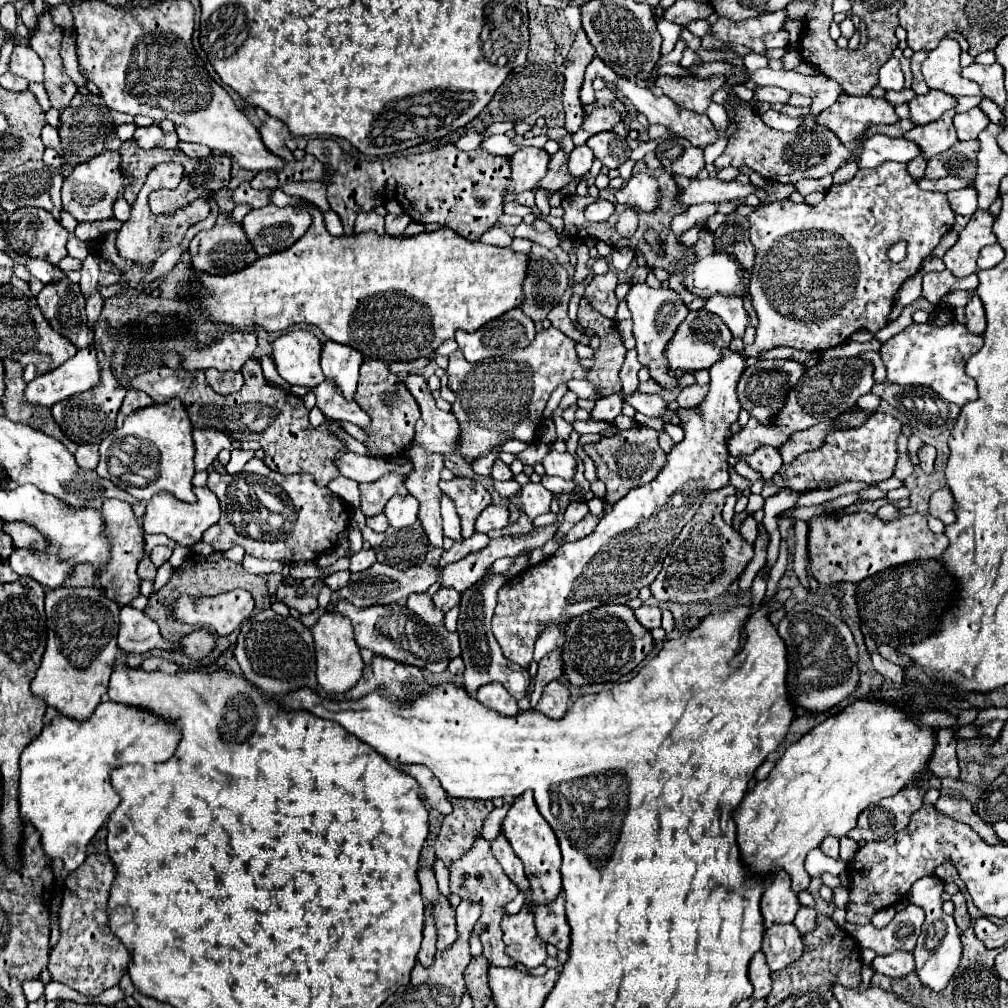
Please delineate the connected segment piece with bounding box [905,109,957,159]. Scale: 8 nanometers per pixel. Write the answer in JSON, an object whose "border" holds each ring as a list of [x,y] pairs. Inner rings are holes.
{"border":[[[953,109],[945,111],[941,119],[927,123],[927,125],[913,127],[911,131],[907,131],[905,139],[913,141],[921,149],[923,159],[939,155],[957,141],[957,133],[953,129],[953,115],[955,115]]]}

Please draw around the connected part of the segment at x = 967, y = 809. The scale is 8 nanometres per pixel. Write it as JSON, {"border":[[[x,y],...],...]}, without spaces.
{"border":[[[941,795],[939,801],[935,803],[935,807],[937,807],[937,811],[939,811],[941,815],[947,815],[947,817],[951,817],[951,819],[968,824],[971,829],[977,831],[979,837],[981,837],[985,843],[989,843],[989,845],[1001,843],[1001,839],[995,835],[995,831],[973,811],[973,807],[971,807],[969,801],[957,799],[957,797],[951,797],[951,795]]]}

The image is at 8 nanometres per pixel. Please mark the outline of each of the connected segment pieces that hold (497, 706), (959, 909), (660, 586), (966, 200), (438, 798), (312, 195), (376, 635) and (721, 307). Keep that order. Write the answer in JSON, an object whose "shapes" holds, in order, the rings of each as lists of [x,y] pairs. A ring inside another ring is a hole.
{"shapes":[[[[489,683],[489,685],[483,685],[479,691],[477,691],[477,701],[501,715],[517,715],[519,713],[519,707],[517,707],[517,701],[505,691],[505,687],[501,687],[501,683]]],[[[959,891],[959,893],[955,893],[953,897],[953,903],[955,903],[955,923],[957,923],[957,927],[961,929],[961,931],[965,931],[965,927],[969,927],[971,925],[971,917],[969,917],[969,911],[967,911],[967,905],[965,905],[965,897],[963,897],[963,893]]],[[[725,485],[719,491],[705,495],[701,507],[693,519],[683,527],[679,537],[673,541],[669,555],[663,561],[663,569],[657,579],[649,585],[657,601],[677,601],[677,603],[697,603],[711,601],[725,593],[729,585],[743,573],[747,563],[753,559],[753,545],[745,541],[739,531],[725,525],[721,509],[727,495],[733,495],[735,487]]],[[[973,187],[949,191],[947,199],[949,199],[953,213],[957,213],[957,215],[973,215],[977,209],[977,191]]],[[[393,763],[393,765],[395,765],[395,767],[399,767],[403,773],[407,773],[407,775],[411,775],[411,777],[415,777],[415,781],[419,783],[419,787],[423,789],[423,797],[425,797],[425,801],[427,801],[427,805],[429,805],[429,807],[433,807],[433,809],[441,811],[443,815],[451,813],[451,803],[447,801],[447,793],[441,789],[441,783],[437,781],[437,777],[433,777],[433,773],[431,773],[429,769],[425,769],[423,765],[397,765],[397,763]]],[[[297,181],[297,183],[287,183],[287,185],[281,185],[281,189],[287,193],[287,195],[293,195],[293,197],[301,197],[309,203],[313,203],[315,207],[319,207],[321,211],[329,211],[331,205],[327,201],[327,185],[321,183],[321,181]]],[[[337,601],[331,611],[349,617],[353,623],[355,641],[359,643],[359,647],[365,647],[365,649],[373,651],[375,655],[389,657],[399,663],[409,663],[409,665],[415,665],[421,669],[425,667],[427,671],[433,671],[433,673],[445,671],[449,661],[455,659],[457,655],[461,655],[457,633],[451,633],[445,627],[425,625],[415,613],[411,613],[407,607],[403,607],[399,603],[357,609],[355,605],[349,605],[349,601]]],[[[715,293],[705,301],[705,309],[709,313],[715,313],[723,319],[723,323],[731,329],[735,337],[741,337],[747,327],[747,313],[743,309],[741,297],[729,297],[723,293]]]]}

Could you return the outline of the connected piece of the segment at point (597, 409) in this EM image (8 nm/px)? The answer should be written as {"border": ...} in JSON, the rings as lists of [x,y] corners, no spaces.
{"border":[[[621,393],[609,395],[609,397],[601,397],[601,399],[595,403],[595,407],[593,407],[593,411],[591,411],[591,417],[593,417],[595,421],[607,421],[607,423],[611,423],[617,415],[621,415],[621,407],[623,407],[623,397],[621,397]]]}

